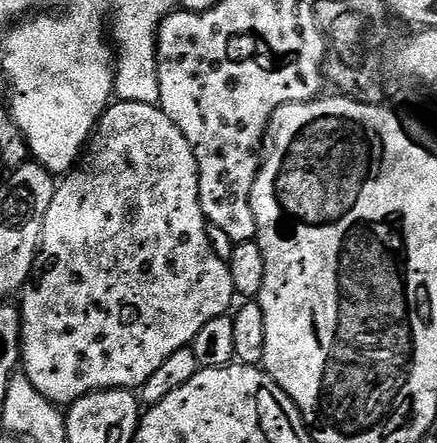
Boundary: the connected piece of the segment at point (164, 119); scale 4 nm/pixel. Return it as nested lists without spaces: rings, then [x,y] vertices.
[[[112,102],[107,112],[99,118],[95,134],[89,140],[89,150],[80,158],[74,170],[55,188],[55,196],[45,213],[34,272],[21,291],[21,371],[27,376],[33,389],[37,389],[37,393],[41,393],[41,397],[45,397],[50,403],[70,405],[91,391],[141,388],[172,353],[177,353],[177,349],[182,347],[192,346],[197,333],[201,333],[201,329],[205,329],[205,325],[209,325],[213,317],[228,314],[237,299],[233,289],[233,277],[227,268],[227,260],[217,257],[209,241],[208,226],[199,200],[197,157],[185,133],[181,133],[179,126],[168,117],[162,106],[154,103]]]

